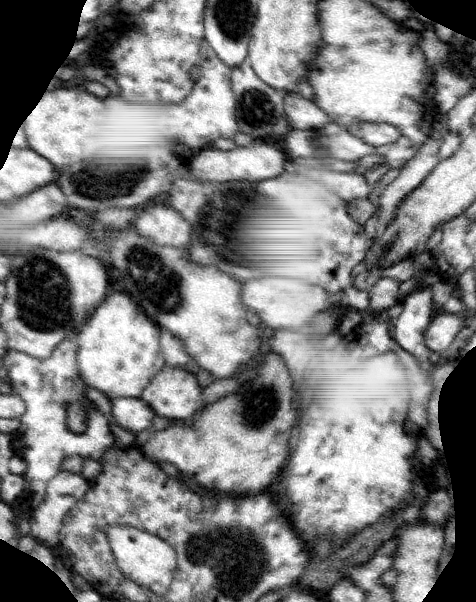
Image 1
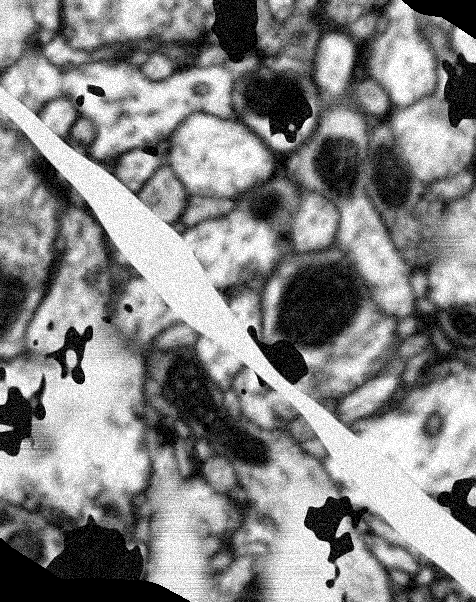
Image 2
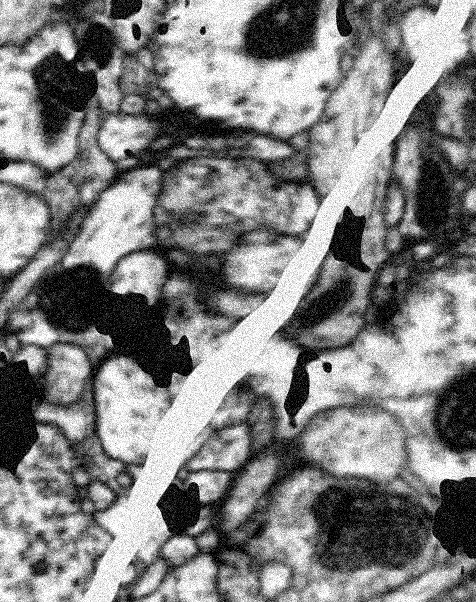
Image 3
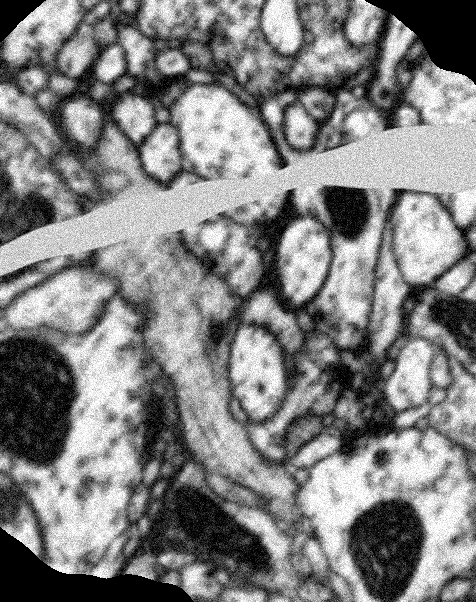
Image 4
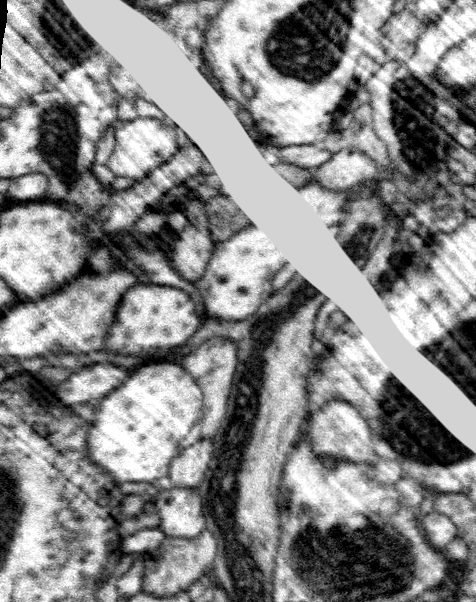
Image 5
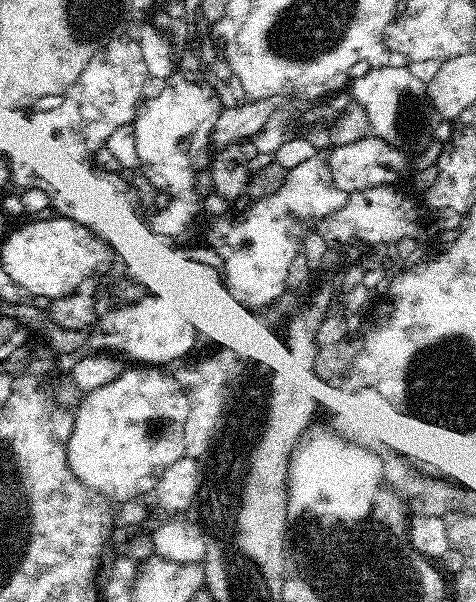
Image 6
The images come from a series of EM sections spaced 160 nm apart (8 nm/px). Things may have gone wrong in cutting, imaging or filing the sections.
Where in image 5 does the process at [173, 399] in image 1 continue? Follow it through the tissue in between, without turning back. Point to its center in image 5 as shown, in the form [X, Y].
[188, 470]

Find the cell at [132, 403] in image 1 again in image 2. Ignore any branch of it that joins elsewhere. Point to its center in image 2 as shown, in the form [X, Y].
[132, 168]

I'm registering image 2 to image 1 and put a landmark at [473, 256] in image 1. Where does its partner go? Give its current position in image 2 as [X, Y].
[242, 548]

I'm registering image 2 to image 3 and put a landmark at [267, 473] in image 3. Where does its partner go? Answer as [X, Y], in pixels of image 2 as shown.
[76, 251]

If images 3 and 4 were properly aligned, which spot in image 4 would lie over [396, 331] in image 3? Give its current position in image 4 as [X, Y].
[134, 388]

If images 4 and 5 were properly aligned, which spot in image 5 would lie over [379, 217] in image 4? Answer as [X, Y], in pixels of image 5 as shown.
[56, 293]

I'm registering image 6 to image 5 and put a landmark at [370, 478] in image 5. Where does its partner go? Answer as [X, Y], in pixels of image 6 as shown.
[374, 476]

